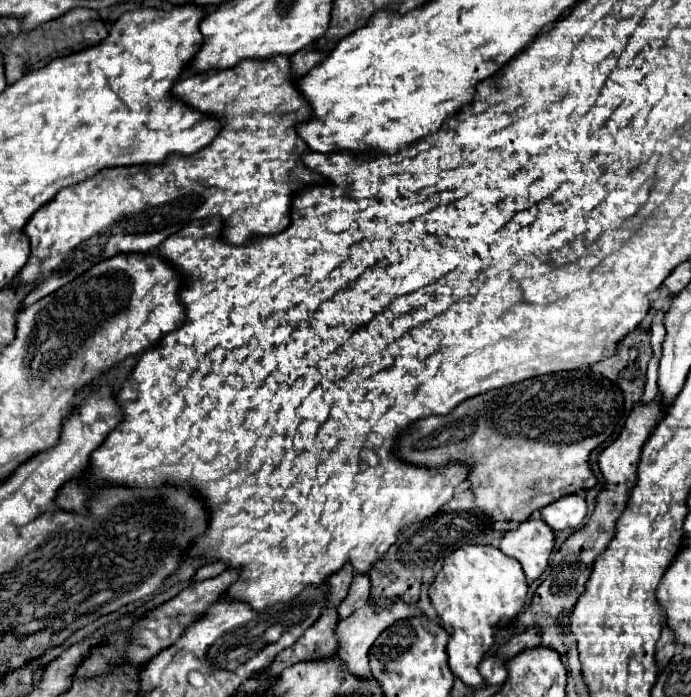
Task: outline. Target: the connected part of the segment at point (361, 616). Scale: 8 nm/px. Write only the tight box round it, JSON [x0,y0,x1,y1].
[335,601,421,679]

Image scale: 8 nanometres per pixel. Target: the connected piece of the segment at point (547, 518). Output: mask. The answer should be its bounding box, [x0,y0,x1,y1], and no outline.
[541,493,587,529]

